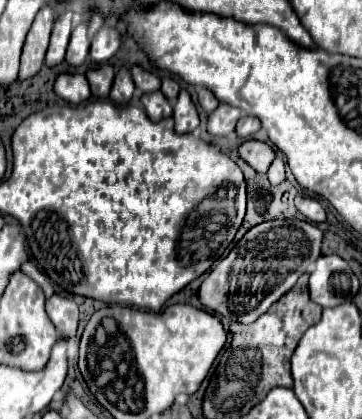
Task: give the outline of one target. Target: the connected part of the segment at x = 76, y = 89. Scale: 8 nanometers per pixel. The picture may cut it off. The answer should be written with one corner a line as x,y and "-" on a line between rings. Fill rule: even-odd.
60,74
54,92
70,104
84,104
90,100
90,86
84,74

